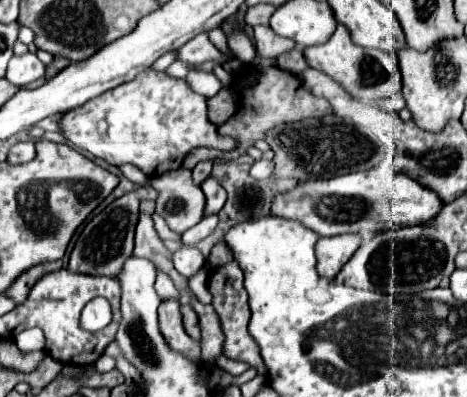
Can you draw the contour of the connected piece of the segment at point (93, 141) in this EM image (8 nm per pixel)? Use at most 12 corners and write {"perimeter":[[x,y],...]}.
{"perimeter":[[146,69],[72,109],[64,137],[148,177],[230,151],[206,97]]}

